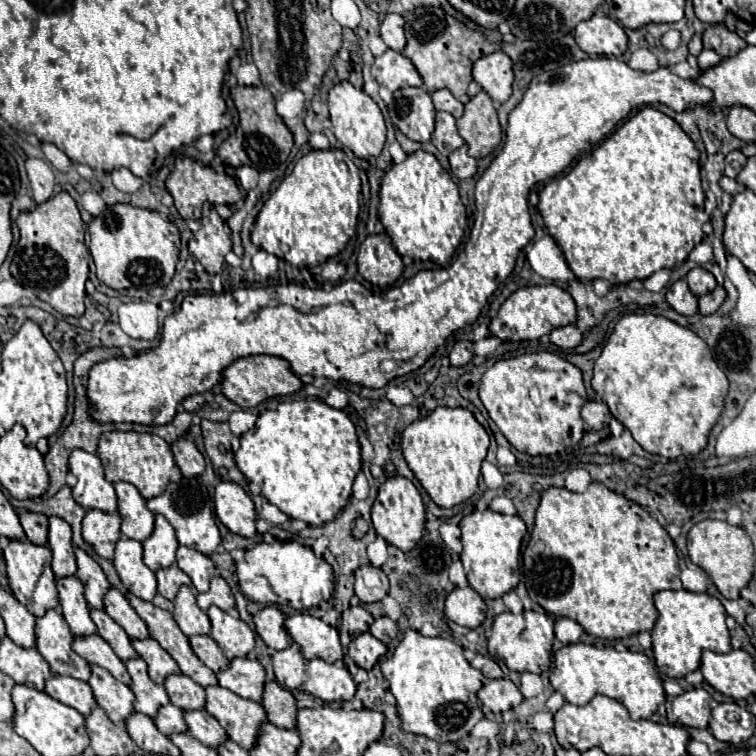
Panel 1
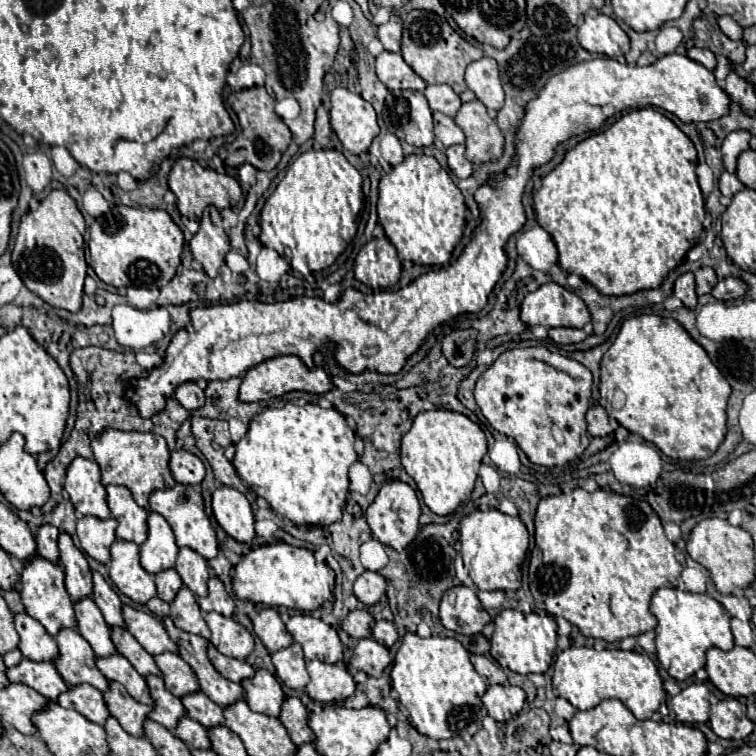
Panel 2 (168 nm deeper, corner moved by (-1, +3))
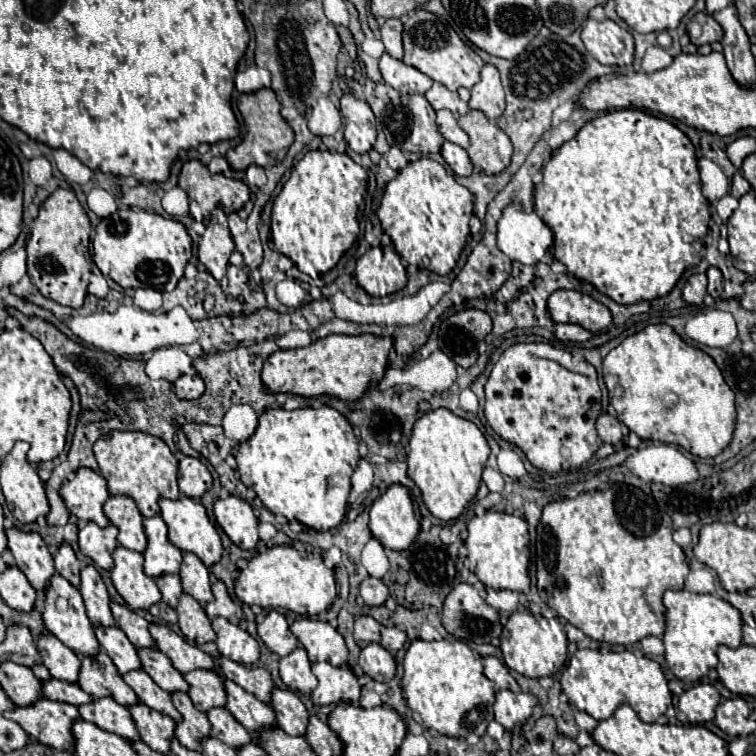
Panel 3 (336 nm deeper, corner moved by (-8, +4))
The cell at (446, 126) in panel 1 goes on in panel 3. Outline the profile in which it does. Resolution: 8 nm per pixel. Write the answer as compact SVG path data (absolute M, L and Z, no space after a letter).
M439 110L437 112L437 126L439 126L439 132L443 134L445 140L453 142L453 144L459 144L463 148L469 148L469 136L467 132L457 124L455 116L451 116L451 112L447 110Z

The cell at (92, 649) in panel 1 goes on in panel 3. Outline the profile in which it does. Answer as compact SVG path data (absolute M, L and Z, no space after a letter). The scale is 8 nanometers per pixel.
M143 668L123 674L123 680L125 680L127 686L133 688L133 692L139 696L139 700L143 704L147 704L149 708L153 708L157 712L163 712L163 714L171 716L173 720L181 720L177 708L171 702L171 696L167 692L163 692Z

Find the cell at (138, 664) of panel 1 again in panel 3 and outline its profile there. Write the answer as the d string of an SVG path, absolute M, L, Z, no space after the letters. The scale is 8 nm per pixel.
M171 692L171 698L175 708L183 716L175 726L175 738L191 750L201 750L199 742L203 736L209 734L209 728L211 728L207 716L193 706L191 698L185 692Z

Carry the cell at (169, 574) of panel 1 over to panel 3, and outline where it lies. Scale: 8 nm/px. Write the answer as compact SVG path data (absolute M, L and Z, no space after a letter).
M163 574L157 578L157 586L163 594L163 602L169 604L171 608L177 606L179 596L183 594L183 586L181 586L181 578L177 574Z

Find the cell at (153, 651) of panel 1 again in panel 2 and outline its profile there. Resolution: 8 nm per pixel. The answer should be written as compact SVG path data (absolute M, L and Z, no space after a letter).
M162 653L160 657L154 657L156 665L162 671L162 679L166 683L166 689L176 695L176 697L184 697L190 693L200 691L198 679L192 671L192 667L176 653Z

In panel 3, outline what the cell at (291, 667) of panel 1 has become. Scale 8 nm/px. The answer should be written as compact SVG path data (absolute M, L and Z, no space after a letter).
M297 646L291 654L287 654L279 660L279 672L281 672L283 684L289 690L309 694L317 686L317 678L311 672L311 662L309 662L309 656L303 646Z

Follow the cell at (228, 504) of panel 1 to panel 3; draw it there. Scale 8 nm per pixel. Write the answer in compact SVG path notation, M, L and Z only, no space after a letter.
M239 496L219 498L215 502L215 518L217 524L225 530L225 534L237 544L239 548L251 550L259 542L259 520L251 508L251 504Z

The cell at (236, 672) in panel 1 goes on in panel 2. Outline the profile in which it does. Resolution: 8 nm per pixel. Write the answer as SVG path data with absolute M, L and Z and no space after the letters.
M266 669L256 671L256 675L252 679L242 681L244 693L246 693L246 701L250 705L252 711L256 713L264 713L270 717L278 717L280 715L280 707L286 699L280 681L270 675Z

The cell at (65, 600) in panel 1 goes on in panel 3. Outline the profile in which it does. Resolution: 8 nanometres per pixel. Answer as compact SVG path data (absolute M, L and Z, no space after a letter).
M95 624L95 634L97 634L101 648L109 654L109 658L113 660L113 664L119 668L121 674L141 666L135 646L129 642L129 638L119 626L103 628L101 624Z

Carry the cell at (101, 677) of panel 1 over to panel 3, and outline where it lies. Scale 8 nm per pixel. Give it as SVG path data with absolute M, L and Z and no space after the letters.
M137 702L133 706L129 706L129 712L133 716L133 722L139 730L141 740L161 752L161 754L169 754L169 742L173 738L173 730L175 730L175 720L171 720L169 716L163 716L161 712L151 710L149 706Z

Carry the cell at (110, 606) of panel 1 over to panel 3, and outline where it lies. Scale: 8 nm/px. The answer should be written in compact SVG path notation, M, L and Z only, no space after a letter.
M149 624L149 632L155 640L155 646L173 662L173 666L185 674L195 668L213 670L213 658L205 654L201 648L189 644L185 638L175 634L165 624Z

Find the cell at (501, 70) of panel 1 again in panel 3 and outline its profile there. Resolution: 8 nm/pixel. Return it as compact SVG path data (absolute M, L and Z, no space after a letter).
M485 64L479 82L471 88L469 108L485 112L485 116L495 122L505 112L505 92L499 80L499 70L493 64Z

